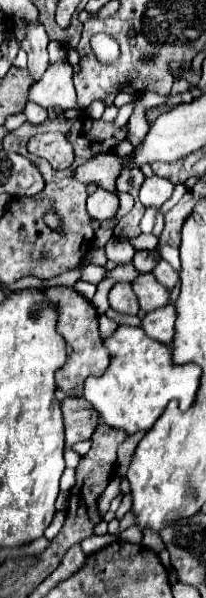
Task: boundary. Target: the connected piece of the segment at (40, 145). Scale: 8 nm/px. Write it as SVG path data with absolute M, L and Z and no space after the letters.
M43 133L29 139L29 153L47 159L53 169L67 169L73 163L73 147L61 133Z

